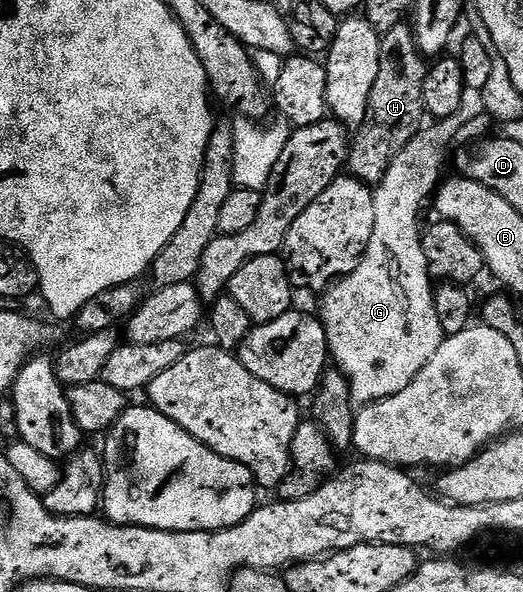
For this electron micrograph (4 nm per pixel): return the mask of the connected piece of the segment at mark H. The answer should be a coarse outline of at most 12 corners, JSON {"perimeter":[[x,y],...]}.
{"perimeter":[[403,22],[381,37],[349,175],[371,186],[423,127],[428,67]]}

